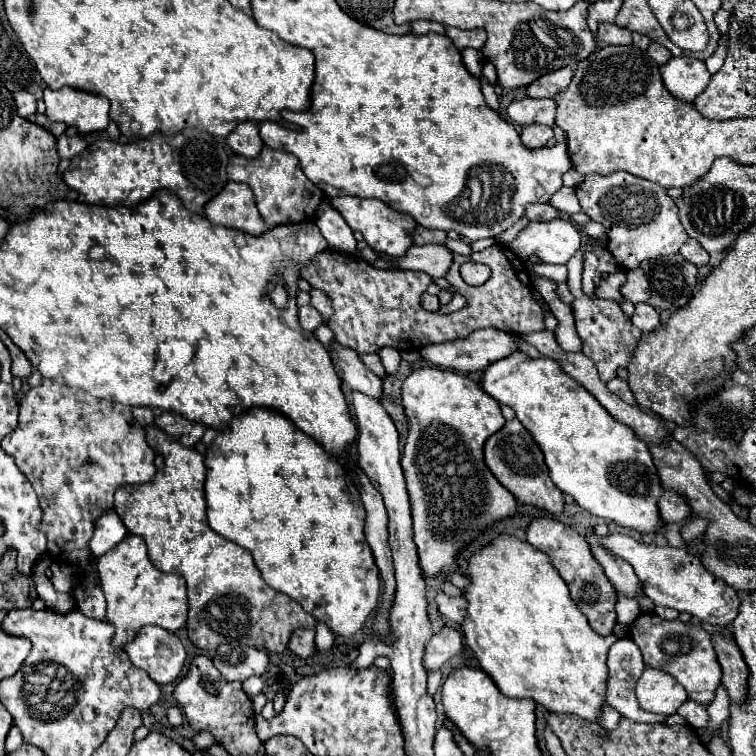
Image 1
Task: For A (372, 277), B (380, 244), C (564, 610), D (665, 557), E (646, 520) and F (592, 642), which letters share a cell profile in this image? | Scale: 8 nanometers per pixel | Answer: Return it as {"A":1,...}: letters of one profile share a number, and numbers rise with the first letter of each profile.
{"A":1,"B":2,"C":3,"D":4,"E":5,"F":3}

